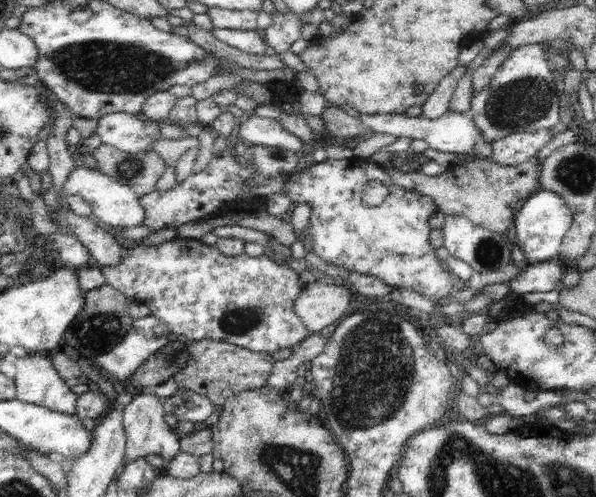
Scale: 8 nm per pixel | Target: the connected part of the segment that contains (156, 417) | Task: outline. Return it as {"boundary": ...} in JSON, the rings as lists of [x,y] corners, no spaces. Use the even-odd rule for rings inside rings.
{"boundary":[[[152,390],[134,392],[132,401],[123,411],[123,426],[126,434],[125,454],[121,461],[126,467],[134,459],[147,454],[160,454],[164,467],[180,453],[180,434],[164,422],[165,409],[161,398],[156,397]]]}

